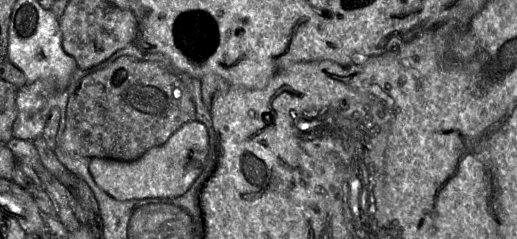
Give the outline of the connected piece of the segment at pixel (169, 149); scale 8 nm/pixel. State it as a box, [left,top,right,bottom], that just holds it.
[89,120,210,201]

